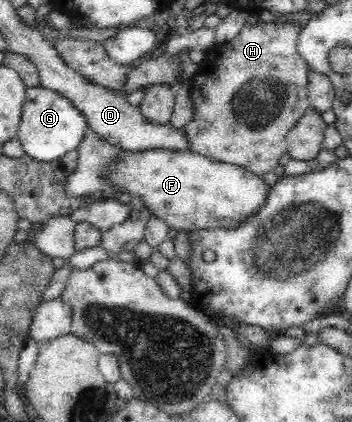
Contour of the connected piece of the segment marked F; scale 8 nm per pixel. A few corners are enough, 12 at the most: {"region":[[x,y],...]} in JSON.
{"region":[[125,150],[107,169],[178,231],[237,229],[270,189],[191,151]]}

